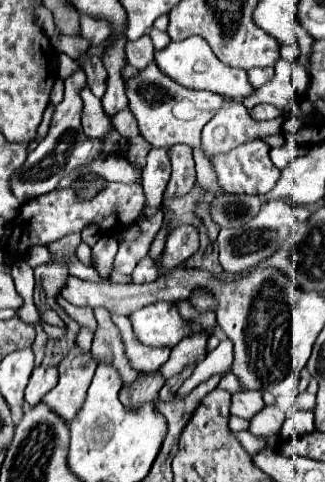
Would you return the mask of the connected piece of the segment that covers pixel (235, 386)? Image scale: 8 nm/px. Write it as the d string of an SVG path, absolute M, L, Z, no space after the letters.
M229 371L229 373L225 373L225 375L221 377L219 387L221 387L221 389L227 389L229 393L235 393L235 391L239 391L239 381L237 381L237 377Z

